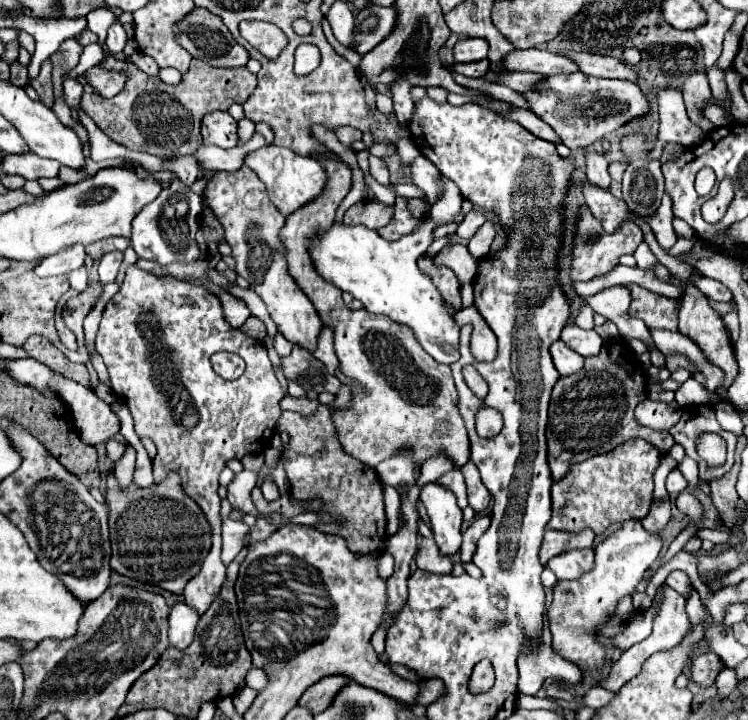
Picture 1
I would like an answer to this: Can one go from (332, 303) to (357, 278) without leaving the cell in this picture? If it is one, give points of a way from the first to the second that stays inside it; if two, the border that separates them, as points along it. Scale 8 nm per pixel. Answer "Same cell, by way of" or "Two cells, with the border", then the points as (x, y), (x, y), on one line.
Two cells, with the border (335, 223), (331, 224), (327, 230), (315, 234), (310, 239), (309, 254), (312, 256), (317, 272), (343, 292)

